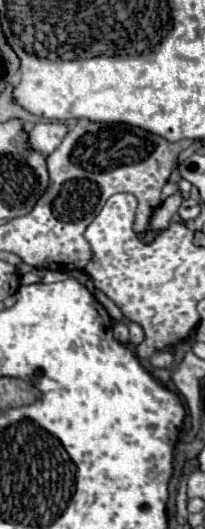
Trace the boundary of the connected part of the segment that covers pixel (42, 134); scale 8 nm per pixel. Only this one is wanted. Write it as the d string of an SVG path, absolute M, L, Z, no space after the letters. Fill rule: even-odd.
M39 122L29 132L29 142L35 150L43 154L51 154L63 140L63 136L69 132L69 128L61 122Z

